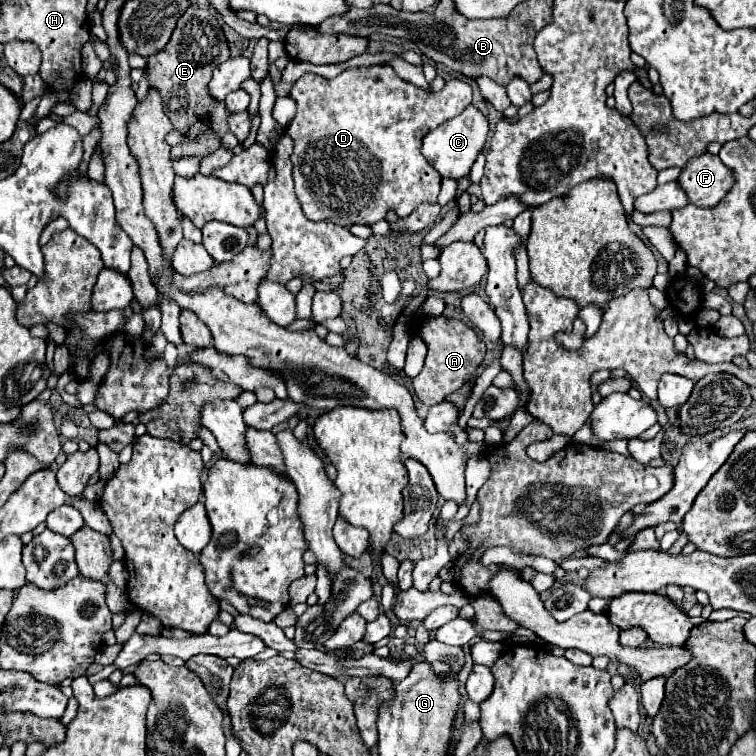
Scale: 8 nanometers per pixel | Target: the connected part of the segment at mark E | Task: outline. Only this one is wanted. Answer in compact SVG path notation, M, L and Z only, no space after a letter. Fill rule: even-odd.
M191 7L185 11L185 15L179 19L169 43L159 53L147 57L147 81L149 87L157 89L163 99L163 111L171 119L173 127L193 137L191 141L185 141L181 145L175 145L171 149L171 159L179 157L203 157L211 155L211 151L221 147L221 139L227 133L227 119L231 113L227 111L223 101L211 99L207 95L207 83L211 81L213 69L227 61L231 57L227 37L219 23L199 23L199 9ZM217 117L217 127L213 125L213 119Z

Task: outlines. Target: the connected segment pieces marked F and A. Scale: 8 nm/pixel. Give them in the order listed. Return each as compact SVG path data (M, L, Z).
M703 153L687 163L679 175L681 187L687 191L691 205L715 207L731 191L735 183L735 173L721 163L717 155Z
M437 317L421 325L421 335L427 343L427 357L421 373L413 379L413 387L417 397L425 405L441 403L445 397L449 397L455 389L461 389L465 383L469 383L475 373L479 371L483 359L485 359L485 343L479 337L479 333L471 327L467 327L463 321Z

